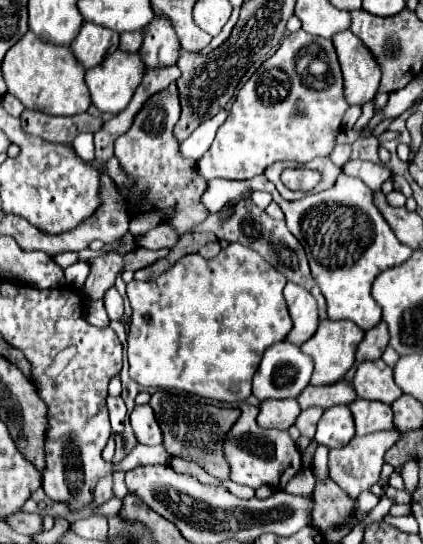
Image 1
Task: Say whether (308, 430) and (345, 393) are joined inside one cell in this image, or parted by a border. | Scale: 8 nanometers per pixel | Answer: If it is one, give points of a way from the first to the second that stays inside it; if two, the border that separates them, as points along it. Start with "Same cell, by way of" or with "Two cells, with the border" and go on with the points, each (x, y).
Two cells, with the border (302, 410), (306, 410), (307, 408), (315, 406), (320, 406), (325, 410)

